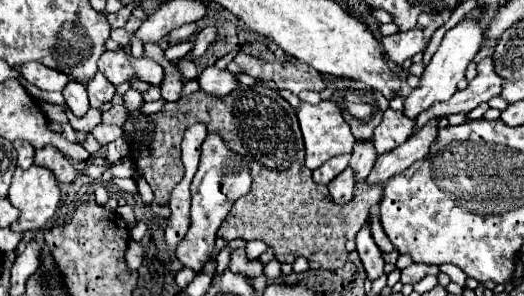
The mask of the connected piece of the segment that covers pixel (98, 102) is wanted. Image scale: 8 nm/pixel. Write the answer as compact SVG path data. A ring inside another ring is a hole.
M96 74L88 84L86 84L86 90L88 90L88 96L90 96L90 106L92 108L102 108L104 104L108 104L114 94L116 94L116 86L110 84L104 74Z

